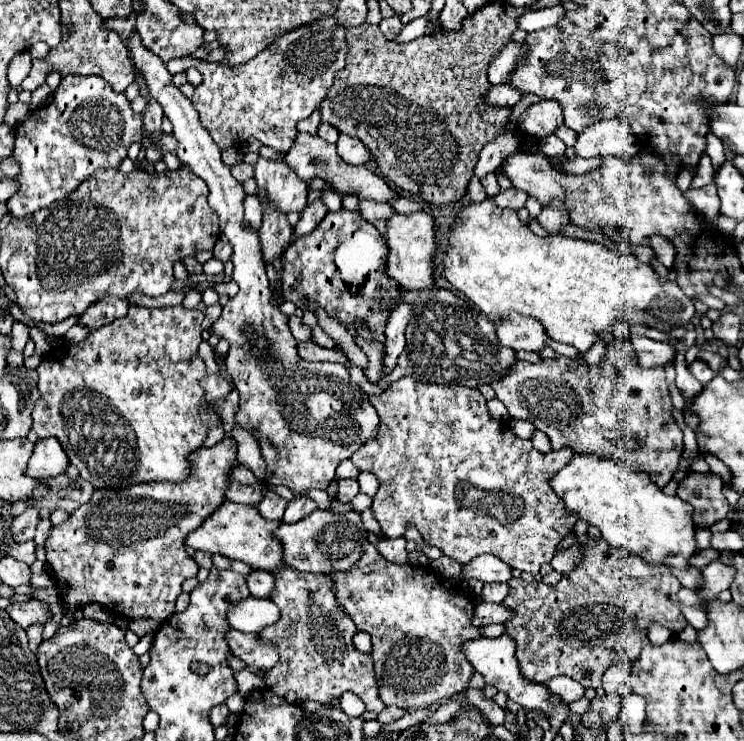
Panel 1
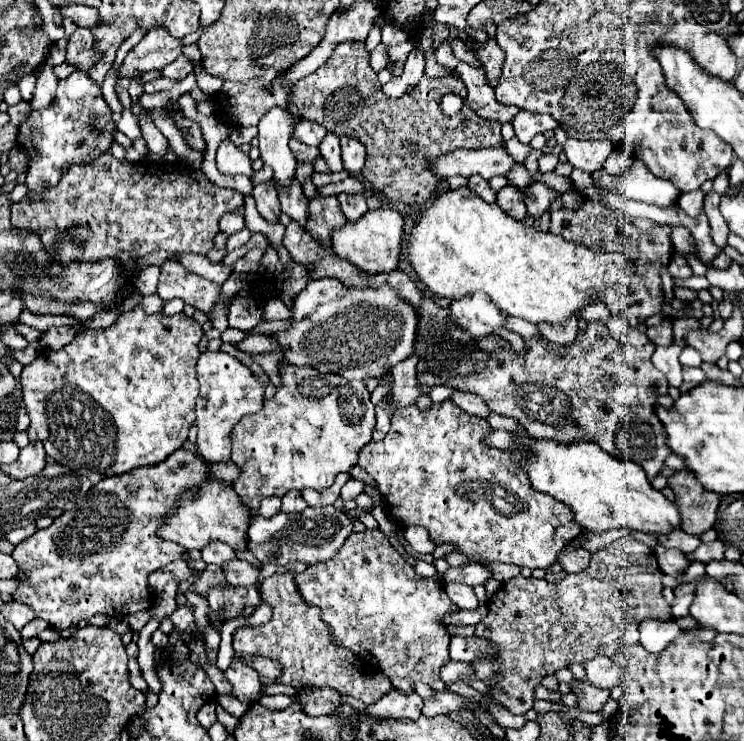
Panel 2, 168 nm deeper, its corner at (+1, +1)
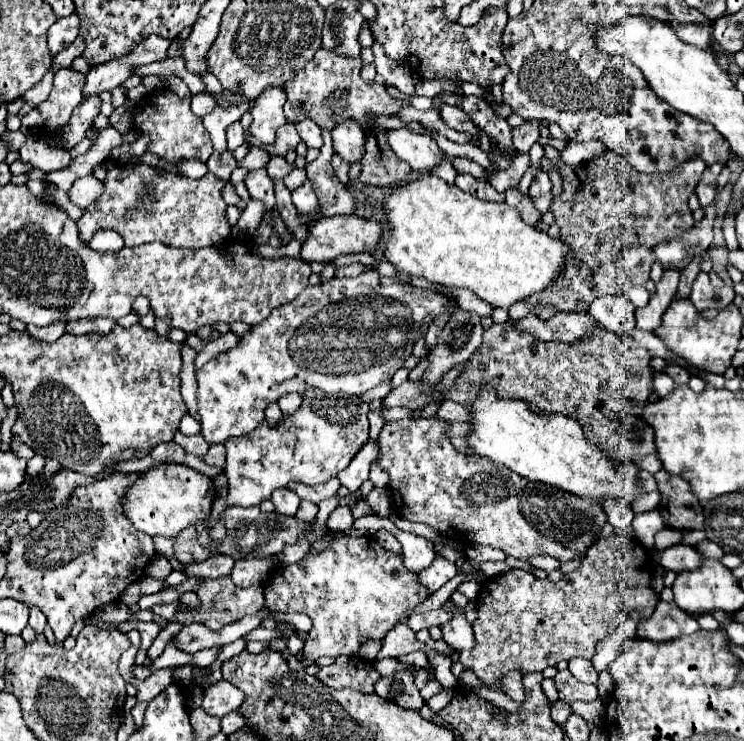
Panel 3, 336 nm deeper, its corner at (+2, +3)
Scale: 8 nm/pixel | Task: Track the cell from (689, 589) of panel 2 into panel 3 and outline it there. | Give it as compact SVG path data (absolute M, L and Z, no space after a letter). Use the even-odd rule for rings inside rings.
M659 602L653 616L637 626L637 638L645 640L671 640L683 634L693 634L699 630L699 624L693 616L677 610L673 602Z

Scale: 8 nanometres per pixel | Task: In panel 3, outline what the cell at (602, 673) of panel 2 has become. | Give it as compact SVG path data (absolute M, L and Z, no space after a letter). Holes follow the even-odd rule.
M582 657L573 658L568 663L568 669L575 678L583 683L597 683L599 673L594 668L591 660Z

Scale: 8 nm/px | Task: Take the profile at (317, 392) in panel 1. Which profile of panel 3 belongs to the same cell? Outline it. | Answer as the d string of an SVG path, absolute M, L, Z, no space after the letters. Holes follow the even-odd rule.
M309 388L297 412L283 416L273 428L263 420L253 434L225 440L225 476L229 478L227 504L257 506L269 500L273 490L291 482L321 484L345 470L369 438L369 406L359 396L345 394L345 398L347 400L333 400L323 390Z

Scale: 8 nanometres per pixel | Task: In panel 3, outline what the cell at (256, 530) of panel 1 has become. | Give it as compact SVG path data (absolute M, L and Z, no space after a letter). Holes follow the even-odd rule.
M163 464L147 470L145 476L129 488L125 496L125 516L137 530L149 536L177 538L185 526L197 526L211 518L213 498L215 490L209 476L181 464Z

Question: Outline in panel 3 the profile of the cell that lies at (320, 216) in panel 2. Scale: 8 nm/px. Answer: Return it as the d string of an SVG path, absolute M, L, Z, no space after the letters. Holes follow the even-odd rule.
M309 180L301 188L293 190L293 204L299 210L299 214L313 218L313 222L321 218L321 212L317 210L317 196L315 196Z

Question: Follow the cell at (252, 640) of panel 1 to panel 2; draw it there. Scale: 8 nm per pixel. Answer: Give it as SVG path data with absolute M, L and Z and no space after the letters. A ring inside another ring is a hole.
M242 660L232 662L224 676L232 684L232 696L238 698L242 704L254 704L258 700L260 692L258 674L250 666L244 666Z

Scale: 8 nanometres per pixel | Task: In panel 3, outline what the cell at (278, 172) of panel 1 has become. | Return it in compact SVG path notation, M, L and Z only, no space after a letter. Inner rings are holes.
M277 86L267 88L257 98L257 104L251 108L253 122L249 130L253 138L265 146L273 146L273 142L277 140L277 130L289 122L283 114L283 104L285 104L285 90Z

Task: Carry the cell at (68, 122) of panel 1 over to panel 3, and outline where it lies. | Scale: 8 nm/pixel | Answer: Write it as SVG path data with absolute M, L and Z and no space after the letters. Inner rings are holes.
M71 68L57 70L49 98L37 106L43 118L43 132L59 134L71 120L71 112L81 100L83 100L83 74Z

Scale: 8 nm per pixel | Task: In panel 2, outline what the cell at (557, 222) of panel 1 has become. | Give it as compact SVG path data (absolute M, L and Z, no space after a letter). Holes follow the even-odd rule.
M534 182L524 190L524 202L526 202L528 214L532 218L542 216L544 210L552 206L554 198L556 198L556 192L552 188L548 188L546 184L542 184L542 182Z

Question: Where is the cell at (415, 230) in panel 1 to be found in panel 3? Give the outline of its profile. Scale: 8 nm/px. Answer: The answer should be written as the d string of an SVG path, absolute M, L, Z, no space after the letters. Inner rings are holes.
M355 214L351 216L331 216L331 218L321 218L311 224L311 234L307 242L301 246L301 258L311 262L331 262L341 254L359 254L367 252L373 254L385 234L385 226L373 218L359 218Z

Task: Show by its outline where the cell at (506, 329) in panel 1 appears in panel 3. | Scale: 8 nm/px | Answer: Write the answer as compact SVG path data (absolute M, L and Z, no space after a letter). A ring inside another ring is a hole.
M375 270L355 278L335 276L317 286L307 286L293 302L279 306L267 320L241 336L239 346L219 354L197 370L197 412L203 420L203 438L209 444L221 444L231 436L249 434L263 422L267 404L277 402L287 392L303 394L305 388L317 386L327 394L363 394L383 382L389 384L393 374L411 356L415 342L425 336L427 326L445 310L459 310L455 296L413 288L397 278L383 278Z

